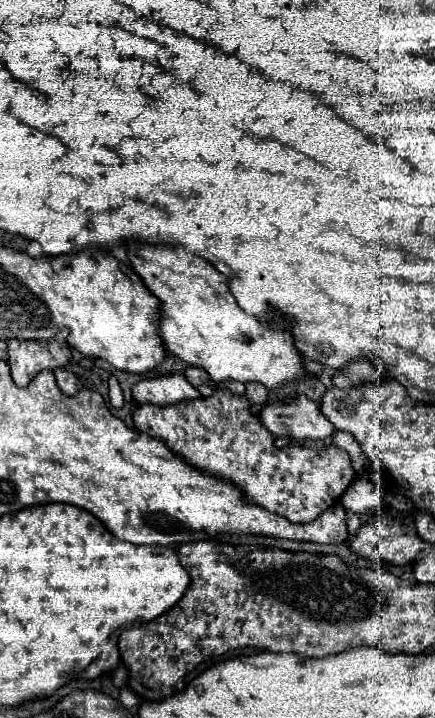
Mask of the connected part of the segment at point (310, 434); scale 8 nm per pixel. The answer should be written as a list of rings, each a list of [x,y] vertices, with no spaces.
[[[305,395],[291,397],[285,403],[267,405],[259,418],[275,437],[323,439],[335,433],[335,427],[319,411],[319,405]]]

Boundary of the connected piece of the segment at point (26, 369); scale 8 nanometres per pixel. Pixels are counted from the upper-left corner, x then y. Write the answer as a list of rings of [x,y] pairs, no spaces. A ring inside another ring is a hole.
[[[9,339],[9,367],[15,385],[27,387],[41,369],[65,367],[71,359],[67,343],[51,341],[21,341]]]

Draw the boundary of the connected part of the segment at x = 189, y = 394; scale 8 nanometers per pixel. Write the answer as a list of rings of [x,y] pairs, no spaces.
[[[173,373],[155,379],[143,379],[133,387],[133,397],[137,403],[155,403],[155,405],[173,405],[177,401],[201,397],[199,391],[187,383],[185,375]]]

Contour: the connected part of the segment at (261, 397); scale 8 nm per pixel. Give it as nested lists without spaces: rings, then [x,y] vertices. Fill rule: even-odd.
[[[247,383],[247,399],[255,405],[265,405],[267,397],[269,397],[269,389],[261,383]]]

